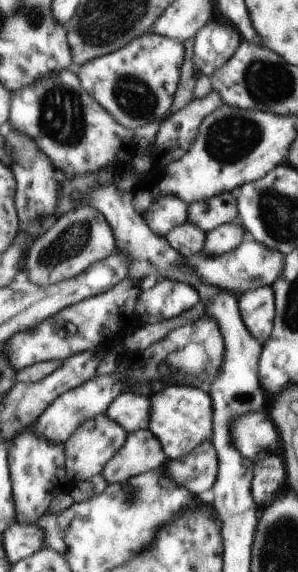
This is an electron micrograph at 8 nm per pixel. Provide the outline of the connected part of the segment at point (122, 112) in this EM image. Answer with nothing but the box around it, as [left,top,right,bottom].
[74,32,182,131]

